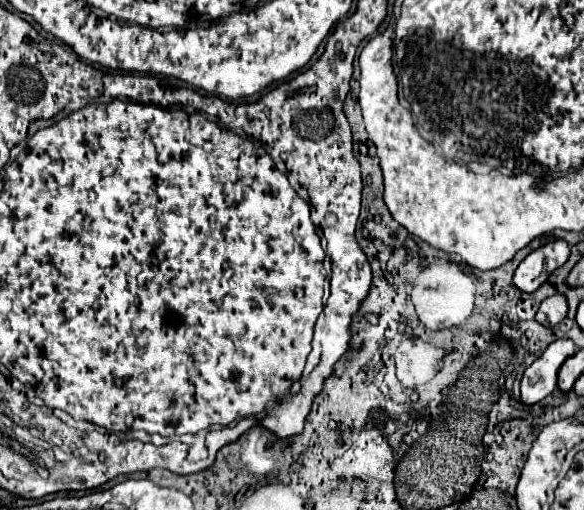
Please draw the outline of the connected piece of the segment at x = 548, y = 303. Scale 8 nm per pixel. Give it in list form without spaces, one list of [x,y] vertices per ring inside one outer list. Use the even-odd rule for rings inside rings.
[[[553,294],[545,298],[537,310],[535,320],[543,326],[557,326],[567,316],[567,300],[563,294]]]

